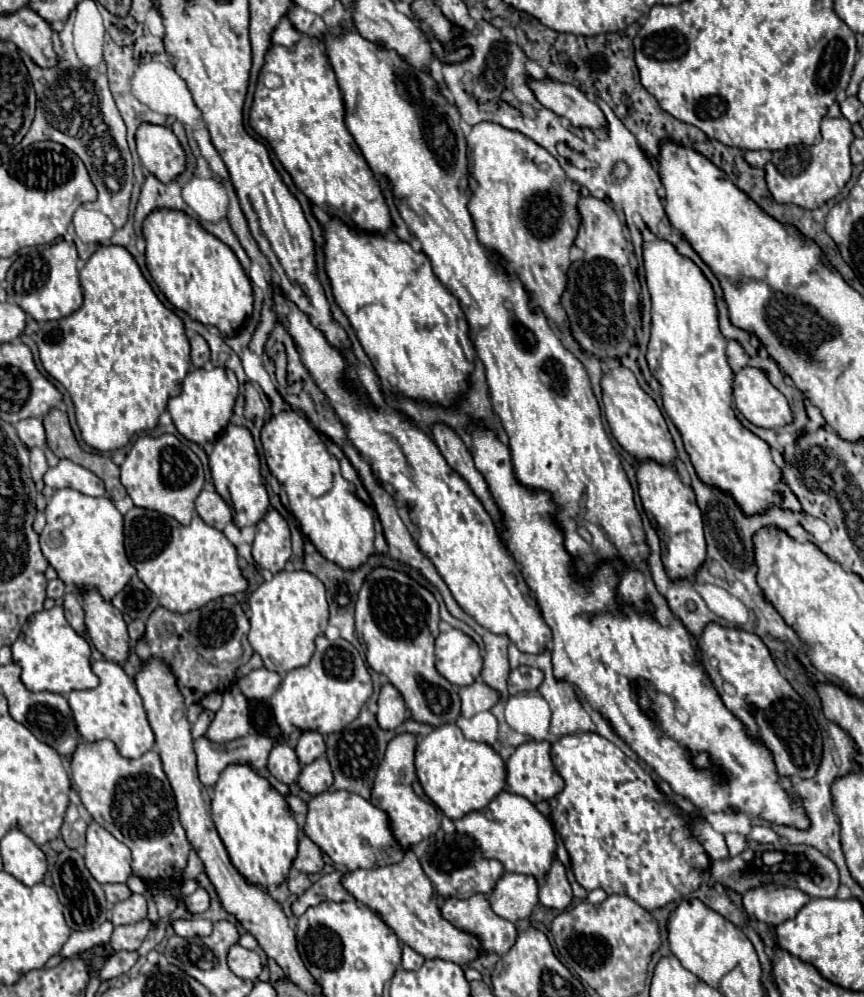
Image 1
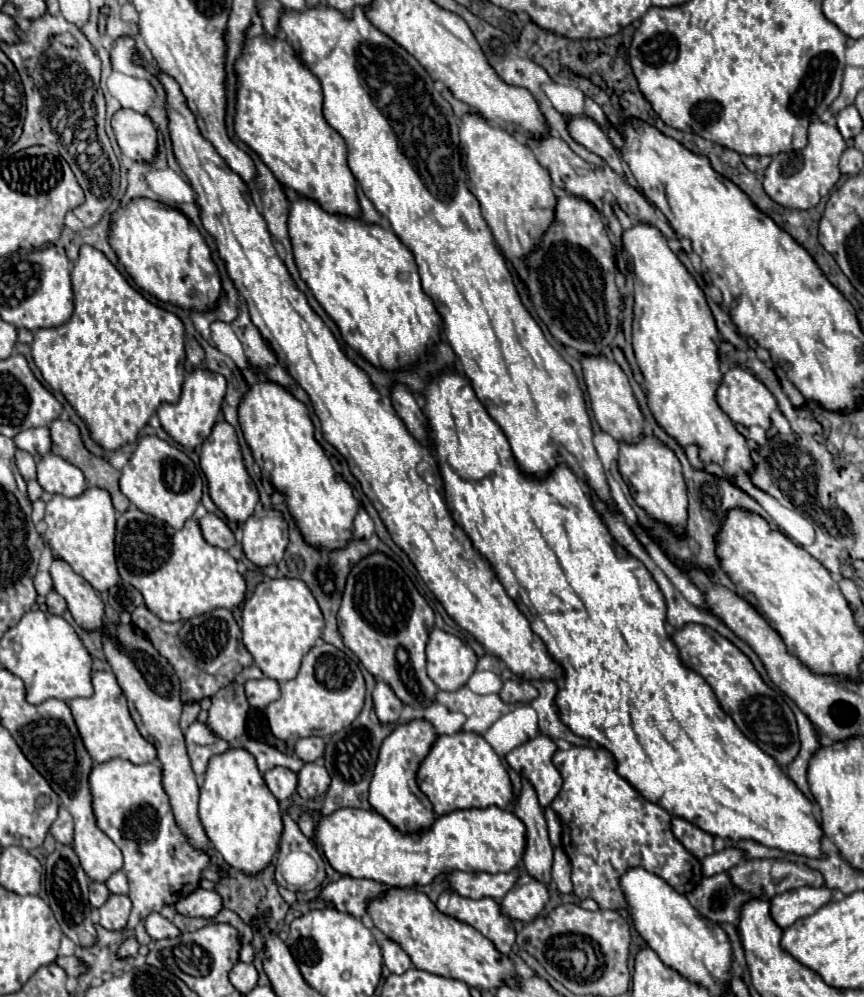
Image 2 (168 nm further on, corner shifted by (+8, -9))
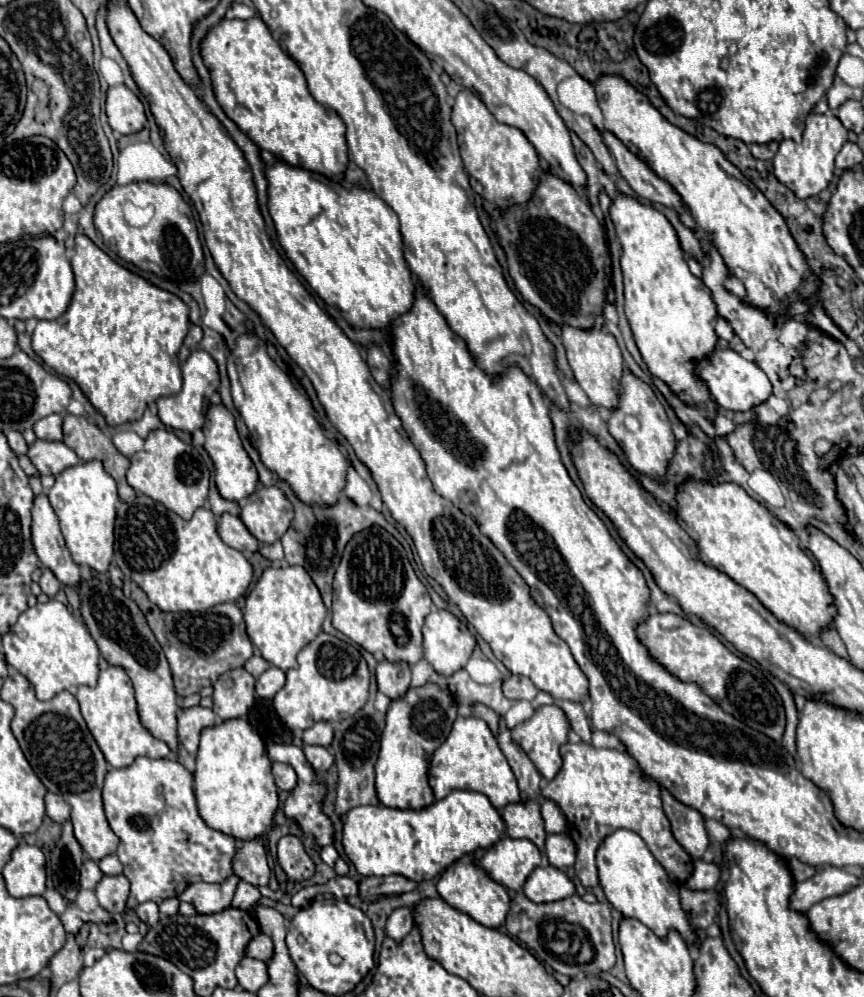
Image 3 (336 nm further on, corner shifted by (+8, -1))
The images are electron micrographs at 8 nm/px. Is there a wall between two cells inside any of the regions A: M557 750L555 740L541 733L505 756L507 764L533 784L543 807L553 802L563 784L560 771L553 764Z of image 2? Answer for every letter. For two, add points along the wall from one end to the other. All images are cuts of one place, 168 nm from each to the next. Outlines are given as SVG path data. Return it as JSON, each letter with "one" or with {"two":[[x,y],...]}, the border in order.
{"A":"one"}

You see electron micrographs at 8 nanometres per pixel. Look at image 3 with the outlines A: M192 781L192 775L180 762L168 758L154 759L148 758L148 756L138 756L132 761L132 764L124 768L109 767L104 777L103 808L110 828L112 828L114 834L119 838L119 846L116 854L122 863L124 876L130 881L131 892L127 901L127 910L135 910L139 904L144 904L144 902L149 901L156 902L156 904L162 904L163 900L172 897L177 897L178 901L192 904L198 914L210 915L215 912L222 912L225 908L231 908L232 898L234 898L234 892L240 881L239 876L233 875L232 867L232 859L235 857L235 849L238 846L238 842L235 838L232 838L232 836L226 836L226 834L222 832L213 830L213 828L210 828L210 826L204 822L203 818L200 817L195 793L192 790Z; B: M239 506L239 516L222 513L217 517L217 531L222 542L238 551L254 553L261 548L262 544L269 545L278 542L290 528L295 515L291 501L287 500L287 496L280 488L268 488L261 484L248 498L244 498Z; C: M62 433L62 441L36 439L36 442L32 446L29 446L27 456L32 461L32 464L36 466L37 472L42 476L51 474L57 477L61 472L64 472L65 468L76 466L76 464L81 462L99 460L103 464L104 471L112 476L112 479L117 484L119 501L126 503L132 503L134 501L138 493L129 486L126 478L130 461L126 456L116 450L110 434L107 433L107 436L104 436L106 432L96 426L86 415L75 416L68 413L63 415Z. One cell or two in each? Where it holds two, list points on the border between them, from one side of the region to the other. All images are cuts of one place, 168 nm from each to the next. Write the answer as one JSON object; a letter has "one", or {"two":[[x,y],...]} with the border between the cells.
{"A":{"two":[[232,875],[229,875],[222,881],[195,881],[190,883],[177,897]]},"B":{"two":[[239,516],[243,525],[261,544]]},"C":{"two":[[60,441],[63,441],[81,461]]}}

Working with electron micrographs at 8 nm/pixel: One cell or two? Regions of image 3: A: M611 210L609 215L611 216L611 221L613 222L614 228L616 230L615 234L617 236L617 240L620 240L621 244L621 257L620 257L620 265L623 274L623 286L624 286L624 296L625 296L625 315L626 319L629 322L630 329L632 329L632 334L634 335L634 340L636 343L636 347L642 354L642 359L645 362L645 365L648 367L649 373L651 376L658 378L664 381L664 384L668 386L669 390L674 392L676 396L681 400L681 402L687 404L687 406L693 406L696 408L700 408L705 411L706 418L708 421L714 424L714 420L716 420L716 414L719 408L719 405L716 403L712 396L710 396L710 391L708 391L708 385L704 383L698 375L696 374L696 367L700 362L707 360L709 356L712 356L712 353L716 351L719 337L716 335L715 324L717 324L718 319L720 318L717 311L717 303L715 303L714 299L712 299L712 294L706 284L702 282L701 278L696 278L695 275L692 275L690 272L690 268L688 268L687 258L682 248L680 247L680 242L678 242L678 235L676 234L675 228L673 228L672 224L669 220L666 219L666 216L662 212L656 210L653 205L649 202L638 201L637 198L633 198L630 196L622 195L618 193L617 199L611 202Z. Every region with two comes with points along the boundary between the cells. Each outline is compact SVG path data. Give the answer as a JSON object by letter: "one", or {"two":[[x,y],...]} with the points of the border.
{"A":"one"}

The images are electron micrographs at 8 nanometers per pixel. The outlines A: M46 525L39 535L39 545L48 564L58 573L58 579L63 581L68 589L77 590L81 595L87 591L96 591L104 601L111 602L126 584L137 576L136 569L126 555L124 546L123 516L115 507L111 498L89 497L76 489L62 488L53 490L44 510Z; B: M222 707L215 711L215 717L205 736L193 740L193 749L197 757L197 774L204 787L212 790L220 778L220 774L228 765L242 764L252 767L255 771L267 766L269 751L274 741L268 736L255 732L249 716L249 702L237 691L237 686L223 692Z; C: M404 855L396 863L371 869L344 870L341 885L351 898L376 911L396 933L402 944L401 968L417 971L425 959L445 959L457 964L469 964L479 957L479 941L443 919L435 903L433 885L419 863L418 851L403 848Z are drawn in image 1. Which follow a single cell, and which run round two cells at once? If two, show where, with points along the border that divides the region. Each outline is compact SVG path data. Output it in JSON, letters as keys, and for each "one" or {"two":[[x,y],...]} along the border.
{"A":"one","B":{"two":[[252,730],[243,736],[221,743],[213,742],[204,736]]},"C":{"two":[[402,944],[407,944],[425,958]]}}

